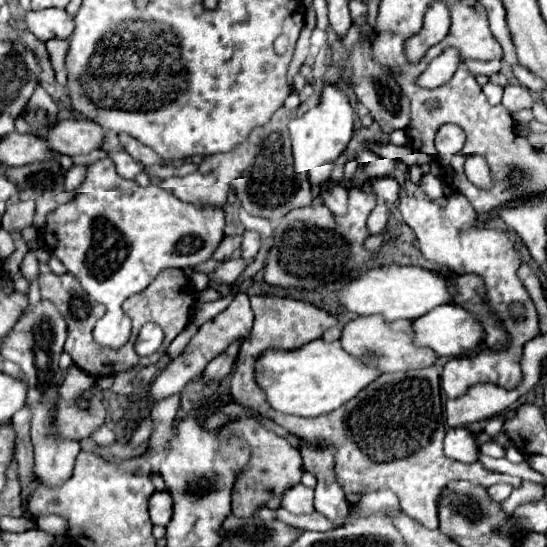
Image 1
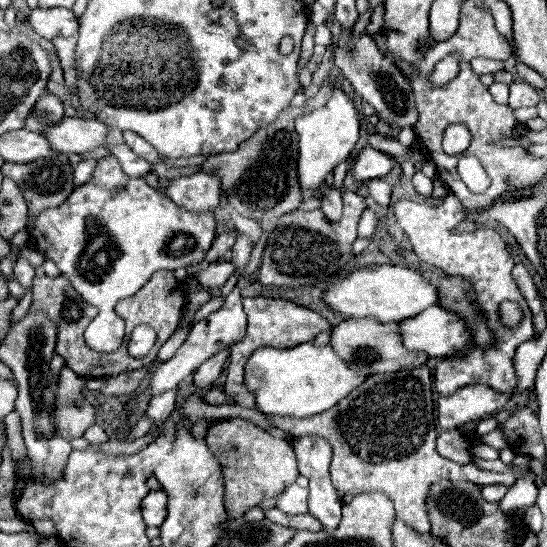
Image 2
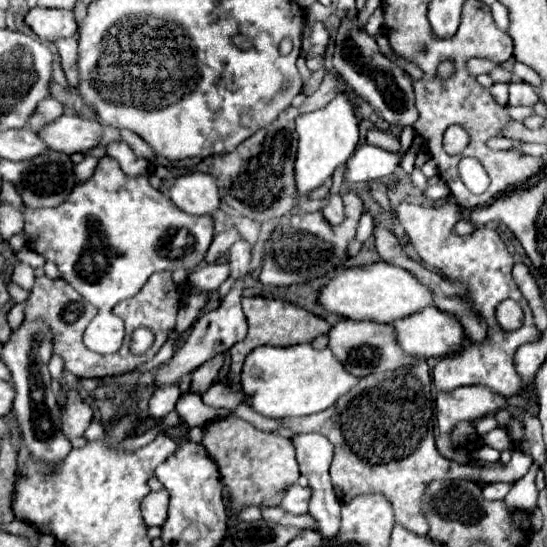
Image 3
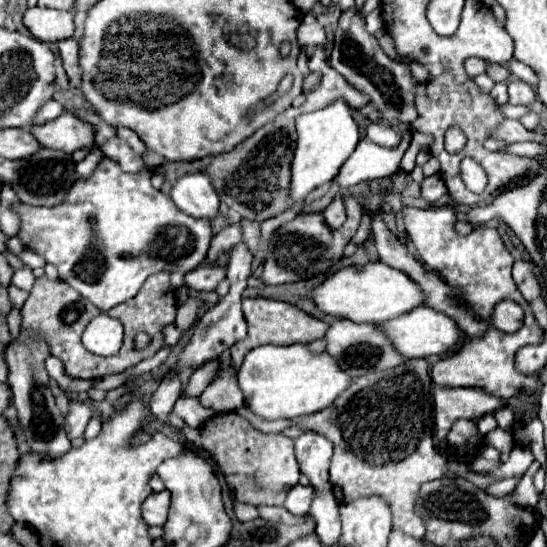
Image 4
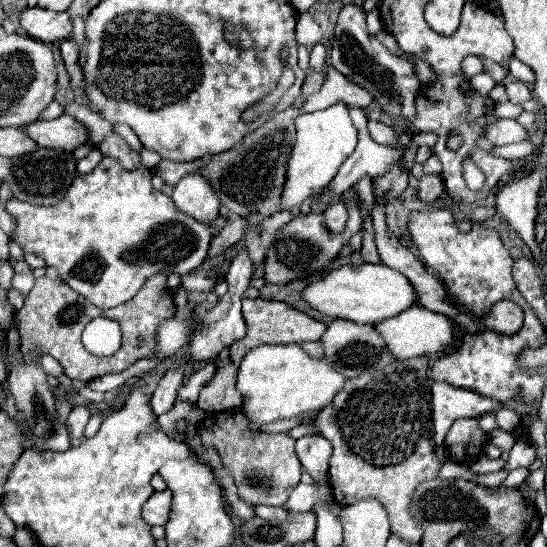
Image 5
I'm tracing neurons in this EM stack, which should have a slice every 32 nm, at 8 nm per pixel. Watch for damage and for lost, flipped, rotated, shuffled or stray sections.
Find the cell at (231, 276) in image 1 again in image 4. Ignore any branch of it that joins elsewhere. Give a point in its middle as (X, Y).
(208, 278)

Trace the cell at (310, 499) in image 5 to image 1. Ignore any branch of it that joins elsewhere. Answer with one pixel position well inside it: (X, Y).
(300, 500)

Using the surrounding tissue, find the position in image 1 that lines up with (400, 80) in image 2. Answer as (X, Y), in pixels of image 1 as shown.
(393, 81)

